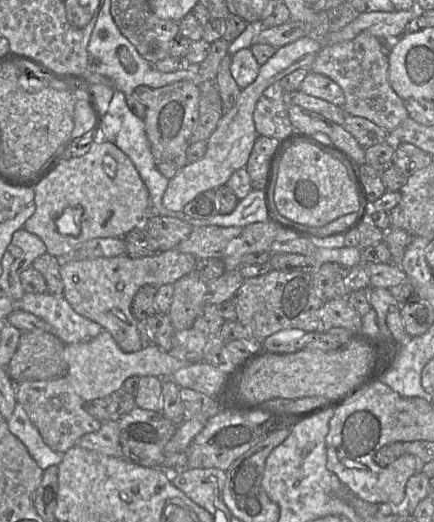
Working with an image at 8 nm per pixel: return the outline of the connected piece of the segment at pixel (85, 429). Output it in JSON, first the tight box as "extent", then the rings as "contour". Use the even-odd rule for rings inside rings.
{"extent":[16,376,102,453],"contour":[[[66,376],[54,380],[22,381],[16,385],[16,399],[23,405],[43,441],[56,452],[65,453],[83,435],[98,431],[102,425],[85,410],[85,402],[74,391]]]}

